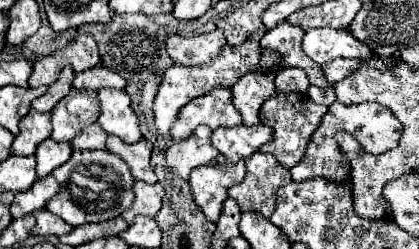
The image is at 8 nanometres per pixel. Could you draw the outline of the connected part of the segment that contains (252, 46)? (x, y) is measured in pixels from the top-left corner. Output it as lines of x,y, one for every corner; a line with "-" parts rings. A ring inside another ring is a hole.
258,32
258,34
252,34
248,40
238,46
226,46
222,50
222,54
210,62
210,64
204,64
204,66
194,66
194,68
186,68
186,66
180,66
180,64
174,64
174,68
168,68
162,76
162,84
158,88
158,94
156,94
156,100
154,100
154,120
156,120
156,128
162,136
170,134
170,128
178,116
178,112
182,110
182,106
186,106
190,100
210,92
214,86
232,87
240,76
244,76
246,72
250,72
250,68
262,68
262,66
268,66
272,68
276,64
276,56
272,50
262,50
260,48
260,38
262,38
264,32

